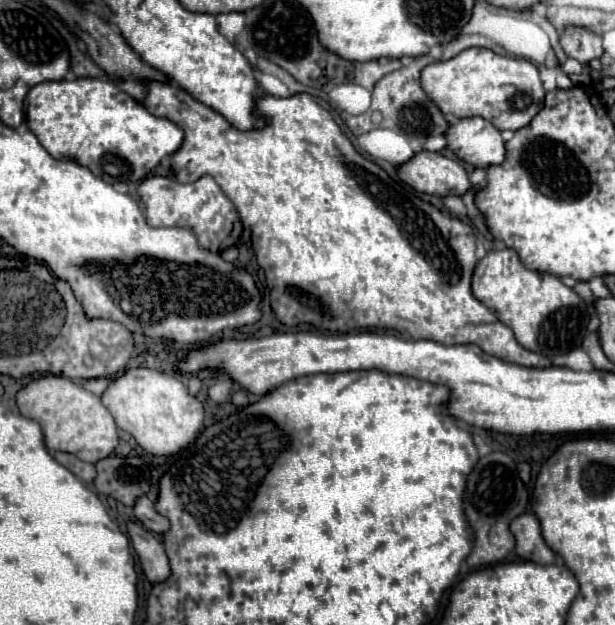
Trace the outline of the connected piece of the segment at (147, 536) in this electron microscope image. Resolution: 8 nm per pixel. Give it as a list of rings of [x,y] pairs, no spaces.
[[[127,522],[127,536],[149,582],[163,582],[171,574],[163,544],[137,522]]]

